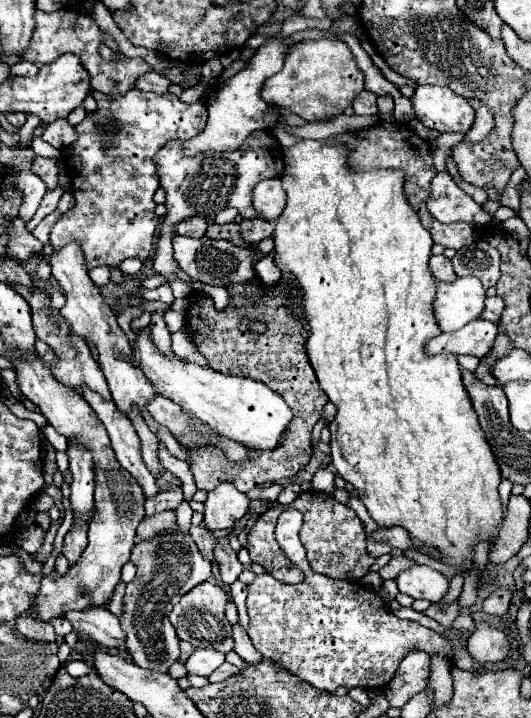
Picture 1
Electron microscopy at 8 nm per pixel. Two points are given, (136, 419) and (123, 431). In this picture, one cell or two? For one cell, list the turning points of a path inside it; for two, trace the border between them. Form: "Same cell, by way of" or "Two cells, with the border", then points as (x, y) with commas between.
Two cells, with the border (126, 414), (133, 424), (137, 437), (140, 439), (141, 457), (145, 465), (150, 469), (150, 472), (154, 473)

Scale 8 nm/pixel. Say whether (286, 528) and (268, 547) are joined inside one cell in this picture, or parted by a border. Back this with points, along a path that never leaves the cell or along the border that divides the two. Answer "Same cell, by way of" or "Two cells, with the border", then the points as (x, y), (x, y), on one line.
Two cells, with the border (277, 515), (276, 527), (274, 528), (275, 537), (277, 538), (279, 545), (283, 548), (285, 555), (294, 564), (299, 565)

